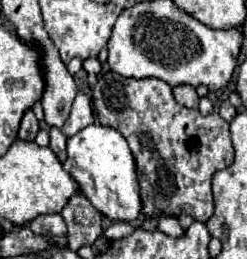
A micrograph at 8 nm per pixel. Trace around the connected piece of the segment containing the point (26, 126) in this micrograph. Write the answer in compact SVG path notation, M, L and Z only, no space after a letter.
M30 108L30 110L26 110L24 116L22 116L18 138L20 138L20 140L34 140L36 134L38 134L38 120L36 120L32 108Z

